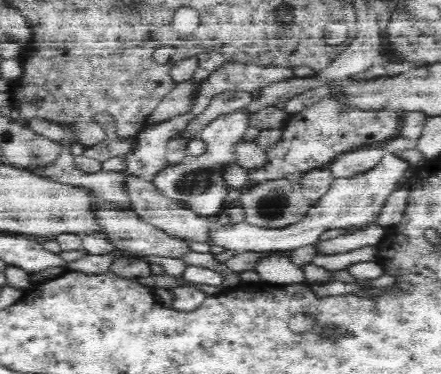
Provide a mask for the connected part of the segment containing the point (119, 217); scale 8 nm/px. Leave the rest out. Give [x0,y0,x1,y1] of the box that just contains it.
[98,204,193,259]

